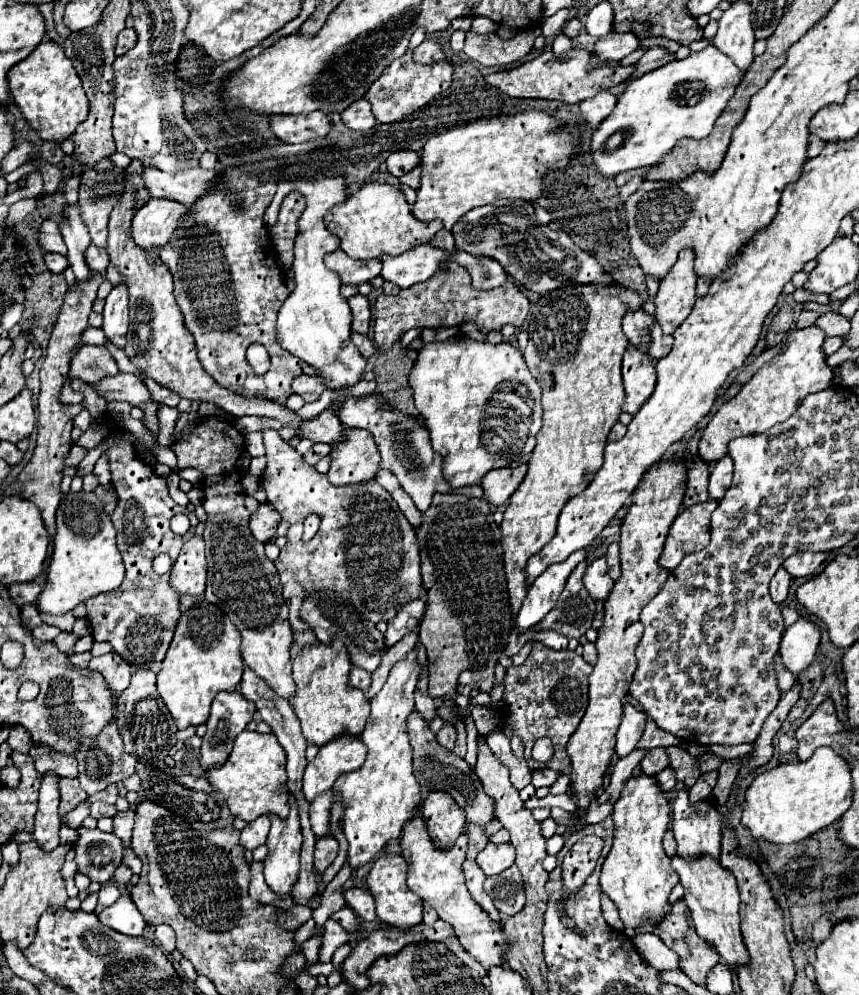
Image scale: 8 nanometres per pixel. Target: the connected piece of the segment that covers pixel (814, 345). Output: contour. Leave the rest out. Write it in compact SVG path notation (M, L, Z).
M812 325L806 329L794 329L788 333L788 339L784 341L786 349L778 353L772 361L764 363L756 375L742 385L740 393L726 401L718 413L710 419L706 429L702 431L700 439L700 457L708 463L716 463L726 455L726 445L734 437L750 435L750 433L762 433L768 427L788 419L802 403L802 399L808 393L822 391L832 385L832 367L826 363L826 355L822 349L822 343L826 339L826 333Z

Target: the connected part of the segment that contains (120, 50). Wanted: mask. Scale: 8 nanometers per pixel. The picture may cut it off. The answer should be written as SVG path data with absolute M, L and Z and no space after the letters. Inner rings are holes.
M124 29L118 33L118 43L116 43L116 55L124 55L132 45L136 43L136 31L134 29Z

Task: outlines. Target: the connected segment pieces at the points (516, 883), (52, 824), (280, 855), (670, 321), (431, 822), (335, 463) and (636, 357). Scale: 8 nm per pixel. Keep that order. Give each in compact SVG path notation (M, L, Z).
M516 865L508 867L496 877L486 877L484 891L492 897L496 909L504 917L516 915L516 911L520 911L520 907L524 907L524 901L526 901L524 883Z
M46 773L44 783L40 787L38 811L34 819L34 831L32 831L32 839L44 851L52 851L58 847L58 831L62 823L58 817L58 803L60 803L60 793L56 789L56 775Z
M288 793L288 807L290 813L286 819L278 815L268 815L272 827L266 839L268 855L264 859L264 877L272 891L278 895L288 895L292 891L300 869L298 855L302 847L302 833L292 793Z
M682 251L676 265L668 271L666 279L660 281L656 295L656 323L664 335L672 335L676 327L686 319L696 301L696 275L692 251Z
M444 791L428 793L422 805L422 817L426 821L432 841L440 849L452 847L452 843L458 839L460 831L466 825L464 813L450 795L444 795Z
M348 429L348 439L340 443L340 447L332 447L332 465L326 473L332 485L348 485L348 483L366 483L376 479L376 471L380 469L380 453L378 445L372 439L372 433L366 429Z
M628 347L622 361L622 377L624 377L624 389L626 399L622 405L622 411L634 415L644 401L652 395L656 385L656 361L642 351L636 351L634 347Z

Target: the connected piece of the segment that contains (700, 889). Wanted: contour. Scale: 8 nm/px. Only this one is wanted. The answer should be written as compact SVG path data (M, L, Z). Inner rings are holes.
M678 853L670 859L672 869L680 875L680 883L684 885L684 901L692 913L696 931L700 937L704 937L722 957L722 961L728 967L736 967L740 963L748 963L748 953L742 943L740 935L740 895L736 887L736 879L732 871L724 869L718 859L710 855L698 855L692 859L680 857Z

